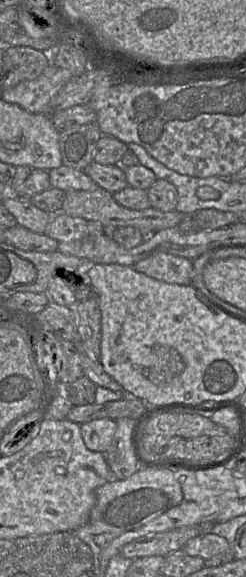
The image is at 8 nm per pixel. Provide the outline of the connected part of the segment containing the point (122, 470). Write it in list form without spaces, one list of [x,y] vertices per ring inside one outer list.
[[[122,417],[115,421],[117,429],[111,445],[104,454],[112,472],[112,479],[123,480],[140,469],[130,440],[134,419]]]

